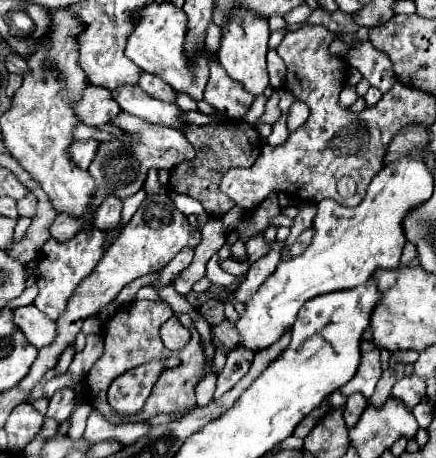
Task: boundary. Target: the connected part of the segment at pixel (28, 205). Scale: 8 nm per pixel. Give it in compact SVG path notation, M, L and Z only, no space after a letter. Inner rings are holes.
M27 193L23 199L17 201L17 209L21 217L33 217L35 215L35 205L37 205L37 197L33 193Z

